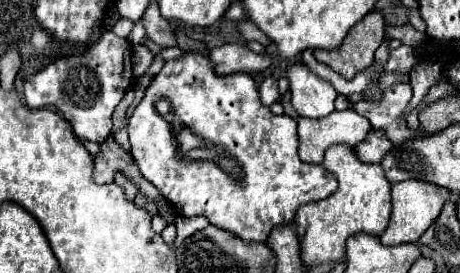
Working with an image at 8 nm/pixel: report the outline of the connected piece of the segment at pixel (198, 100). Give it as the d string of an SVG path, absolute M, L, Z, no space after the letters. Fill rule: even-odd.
M185 53L179 59L165 61L163 69L153 77L151 85L145 91L143 101L135 107L129 123L129 143L131 143L131 155L135 163L139 165L139 171L147 181L151 181L163 197L175 207L177 213L185 217L205 215L211 225L225 229L229 233L235 233L237 237L245 241L263 243L269 235L269 231L275 225L291 223L297 209L305 203L313 203L319 199L329 197L337 189L337 179L321 165L303 163L297 155L297 121L293 121L287 115L273 115L269 107L261 105L259 91L255 81L247 73L235 73L235 75L215 75L213 63L199 53ZM157 99L167 99L171 103L173 115L193 131L193 135L211 141L213 145L219 145L231 161L235 161L239 173L231 175L223 167L219 167L213 161L193 161L185 159L179 151L177 135L163 117L155 111L153 103Z

